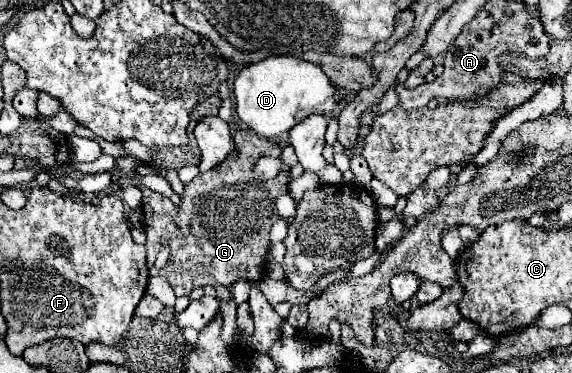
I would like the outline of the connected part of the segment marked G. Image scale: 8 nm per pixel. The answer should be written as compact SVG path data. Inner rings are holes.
M238 129L234 133L238 157L224 161L220 169L212 169L200 175L200 215L196 199L186 199L174 205L168 197L142 189L142 213L144 233L148 249L150 275L162 275L172 285L176 297L190 295L196 287L232 287L236 281L260 281L266 273L266 249L270 245L270 227L280 219L276 211L276 197L288 191L290 167L282 165L278 177L270 181L254 179L254 165L260 157L280 157L278 143L256 137L250 129ZM168 245L170 257L164 267L156 267L156 255Z

